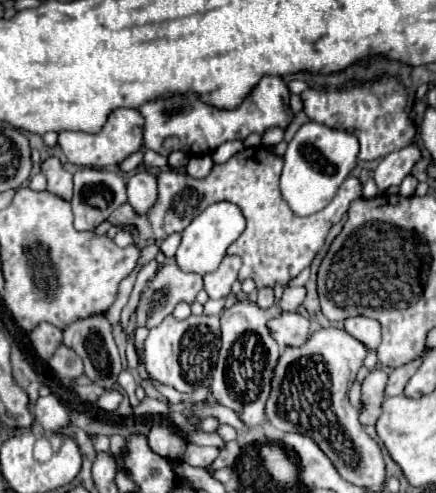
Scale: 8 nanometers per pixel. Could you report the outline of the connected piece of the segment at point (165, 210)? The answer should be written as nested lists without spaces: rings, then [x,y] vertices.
[[[252,147],[236,153],[230,161],[222,165],[214,165],[212,173],[204,179],[194,179],[186,173],[178,173],[174,169],[160,171],[156,175],[158,179],[158,199],[150,207],[148,213],[140,215],[130,205],[120,205],[108,221],[116,227],[134,227],[138,231],[140,239],[154,239],[162,241],[168,235],[176,231],[184,231],[188,227],[188,221],[192,217],[198,217],[208,205],[218,201],[232,201],[238,207],[242,207],[242,213],[246,215],[248,227],[244,233],[230,245],[230,255],[242,257],[242,269],[238,279],[254,279],[258,287],[274,287],[282,285],[282,289],[288,287],[288,283],[318,255],[318,251],[324,247],[324,239],[332,225],[336,225],[350,209],[354,199],[362,197],[362,181],[358,177],[346,177],[340,185],[334,199],[326,205],[326,209],[318,211],[310,217],[298,217],[290,211],[288,203],[280,195],[280,173],[282,173],[282,159],[264,147]]]

